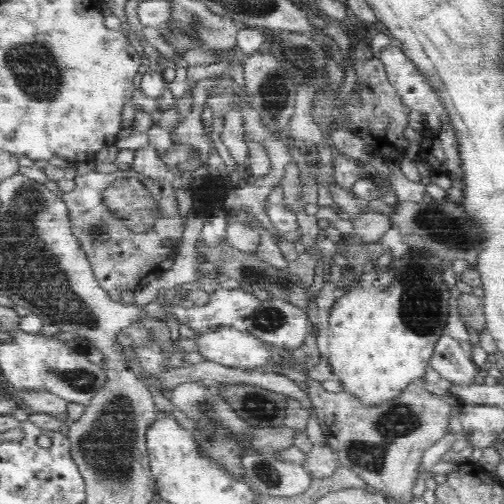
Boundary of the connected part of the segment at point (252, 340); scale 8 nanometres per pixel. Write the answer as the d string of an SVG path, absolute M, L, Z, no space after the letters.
M224 325L214 331L199 335L195 342L198 352L206 361L216 362L228 368L257 370L270 361L270 350L248 331Z

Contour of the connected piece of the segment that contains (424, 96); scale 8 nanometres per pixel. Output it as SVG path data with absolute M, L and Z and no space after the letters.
M389 45L381 53L379 59L385 66L385 71L390 84L401 96L403 103L412 111L417 110L424 116L424 127L418 133L420 138L420 149L413 153L415 159L422 160L432 170L433 175L445 175L450 179L462 179L462 165L460 165L460 143L458 143L458 133L454 125L450 123L450 113L446 111L444 102L440 99L440 94L428 81L424 72L416 67L412 59L408 59L407 53L402 47Z

